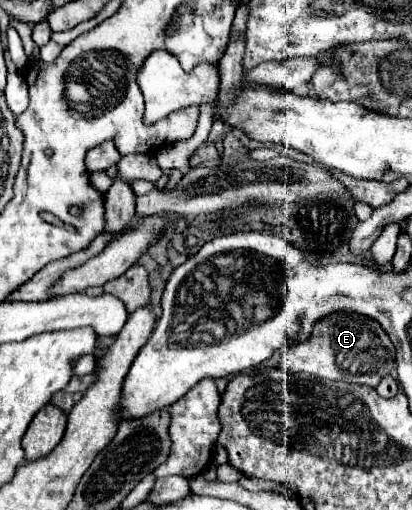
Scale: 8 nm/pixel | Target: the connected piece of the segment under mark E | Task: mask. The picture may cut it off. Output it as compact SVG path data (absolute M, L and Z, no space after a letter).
M331 313L331 317L325 317L319 321L319 325L315 325L311 341L303 341L303 345L291 345L283 353L279 369L287 373L301 371L329 381L377 387L381 377L395 369L395 345L387 337L385 329L377 321L371 321L371 317L363 317L359 313Z

